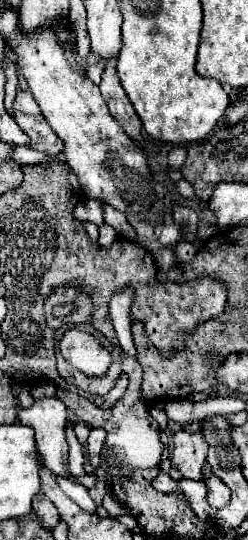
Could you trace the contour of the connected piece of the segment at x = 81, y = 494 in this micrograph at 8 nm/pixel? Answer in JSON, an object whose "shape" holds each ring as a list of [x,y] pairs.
{"shape":[[[59,478],[59,486],[61,486],[79,506],[83,506],[83,510],[87,510],[87,512],[95,512],[95,510],[97,510],[97,506],[95,506],[93,500],[89,498],[89,492],[87,492],[85,486],[81,486],[81,484],[73,482],[73,480],[65,480],[65,478]]]}

